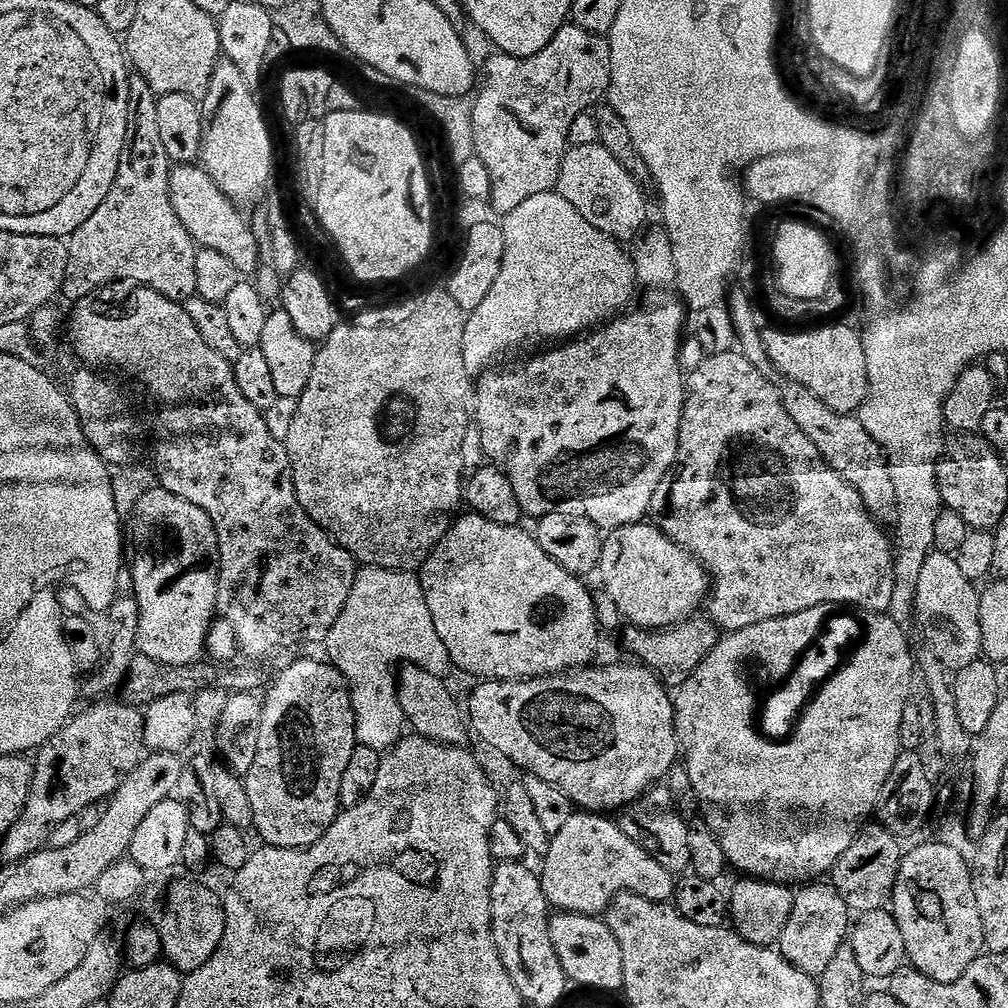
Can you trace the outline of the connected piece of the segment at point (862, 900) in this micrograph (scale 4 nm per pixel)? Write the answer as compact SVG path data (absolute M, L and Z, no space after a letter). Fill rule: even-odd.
M872 822L861 828L850 850L846 850L842 858L838 858L830 873L830 883L853 913L873 912L889 907L894 886L898 882L898 870L902 859L900 846L901 841L890 830Z

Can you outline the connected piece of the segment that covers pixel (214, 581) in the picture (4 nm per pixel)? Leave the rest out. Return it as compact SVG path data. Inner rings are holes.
M153 486L142 498L139 498L130 517L130 564L132 560L131 595L136 601L138 613L139 655L154 658L170 666L197 663L205 655L208 631L211 630L217 615L216 595L220 566L218 557L220 547L216 541L216 531L210 518L198 506L170 494L170 490Z

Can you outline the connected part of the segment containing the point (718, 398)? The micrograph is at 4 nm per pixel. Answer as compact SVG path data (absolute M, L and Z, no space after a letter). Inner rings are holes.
M736 350L709 356L702 362L702 366L698 366L698 370L687 373L678 454L662 482L658 482L658 490L654 490L650 520L677 546L695 556L708 571L710 595L706 601L706 612L713 623L725 633L737 632L746 626L754 626L758 622L774 618L786 618L790 614L802 614L802 610L814 610L814 606L823 604L842 604L849 608L884 614L890 606L890 598L894 598L896 557L893 541L884 537L884 532L880 529L883 527L868 511L860 495L833 468L828 467L828 463L820 457L814 444L802 434L802 430L790 415L786 414L777 387L767 381Z

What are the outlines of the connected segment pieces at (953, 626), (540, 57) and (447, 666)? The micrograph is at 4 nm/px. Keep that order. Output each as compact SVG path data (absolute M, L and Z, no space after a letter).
M933 551L926 558L926 566L922 566L922 574L918 578L918 594L914 620L924 631L927 651L933 652L938 662L949 673L955 674L966 670L970 662L982 656L982 626L978 622L978 606L980 592L973 581L958 570L955 556L947 556L944 552Z
M569 22L558 30L558 34L554 34L552 41L541 52L534 54L530 58L518 58L517 56L505 56L503 54L492 55L487 57L487 60L489 59L488 65L482 68L482 83L479 85L479 88L481 87L480 93L478 93L478 88L472 105L472 121L474 122L475 156L482 161L486 166L486 170L490 172L490 186L492 187L490 205L492 204L493 210L497 212L497 217L503 218L509 216L514 210L518 210L518 206L522 206L522 202L526 202L526 198L534 198L534 194L546 194L555 189L560 167L564 161L564 154L570 147L568 135L570 134L570 126L574 126L574 118L578 118L578 114L583 112L592 112L603 101L600 99L603 96L605 99L609 95L612 87L612 45L605 37L594 34L590 30L582 30L577 24Z
M361 567L354 590L350 590L350 598L346 598L346 606L342 606L342 614L338 614L338 622L330 630L327 648L327 659L345 678L351 677L351 672L356 672L360 680L372 680L379 672L391 677L397 666L406 664L416 664L441 678L454 672L450 650L434 630L434 618L430 618L430 606L426 606L416 572Z

